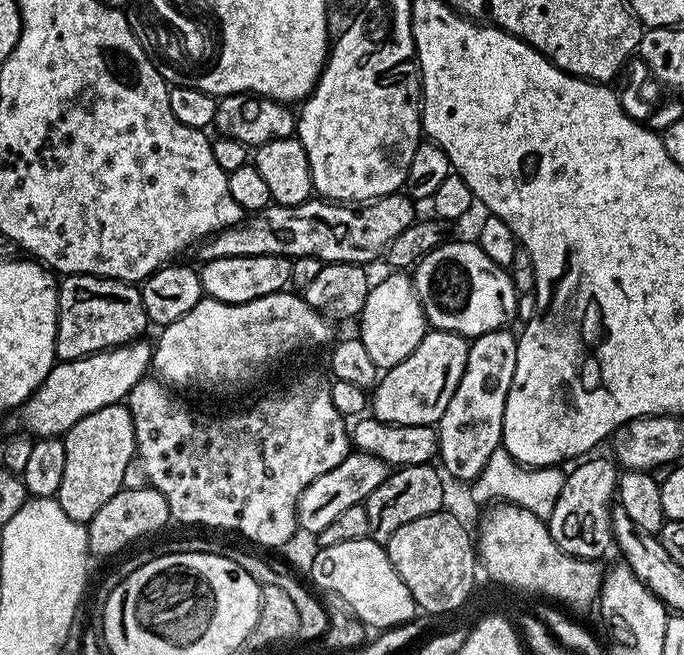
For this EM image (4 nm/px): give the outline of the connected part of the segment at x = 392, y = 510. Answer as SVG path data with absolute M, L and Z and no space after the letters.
M431 463L397 467L395 470L389 471L388 476L382 482L382 486L378 486L368 495L364 505L366 506L366 514L370 514L370 530L368 535L371 539L377 542L386 542L392 537L394 530L398 530L398 526L406 526L406 522L414 522L414 518L422 518L426 514L434 514L445 507L445 477L439 471L436 473L433 468Z

